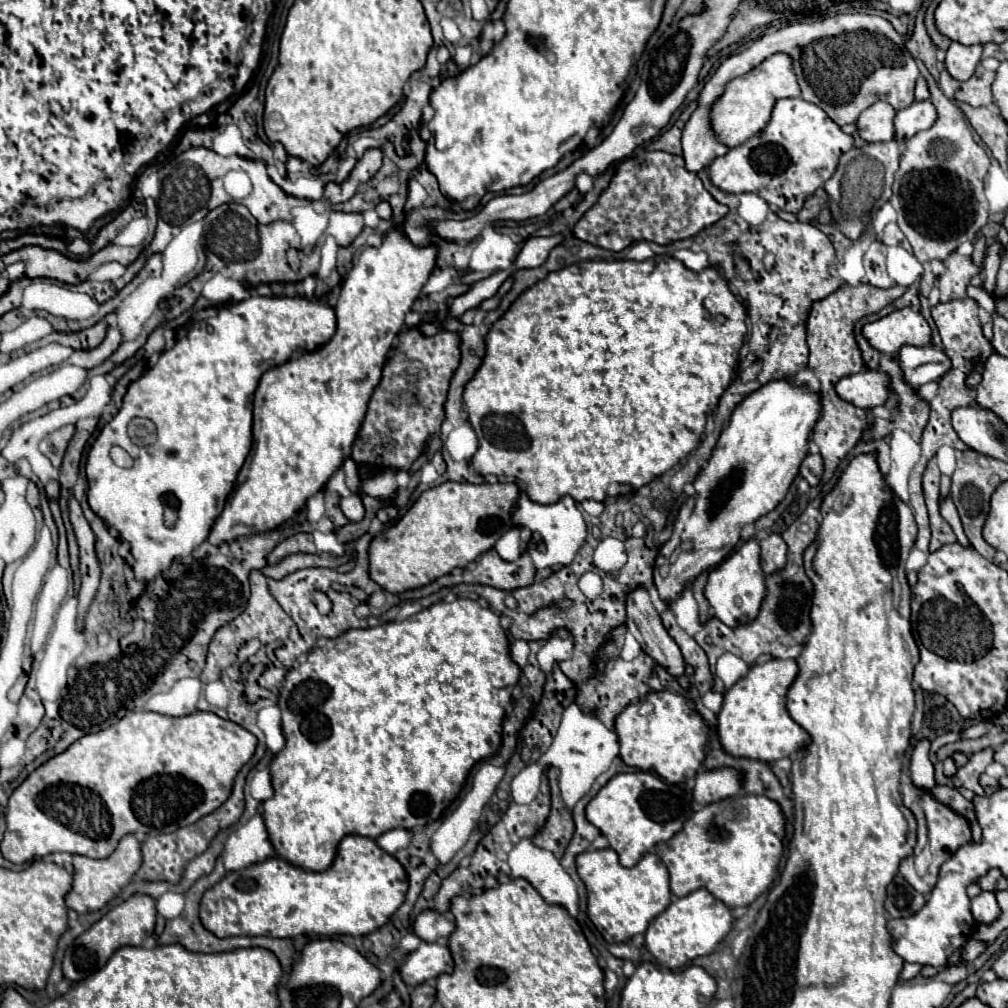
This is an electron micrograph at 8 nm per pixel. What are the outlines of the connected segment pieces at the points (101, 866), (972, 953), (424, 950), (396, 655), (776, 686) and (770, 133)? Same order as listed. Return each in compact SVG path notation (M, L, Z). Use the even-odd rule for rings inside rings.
M124 835L116 851L106 859L90 859L84 855L74 855L74 883L64 897L66 907L74 909L76 913L102 909L114 895L118 895L118 891L124 885L128 885L128 881L132 879L132 875L138 871L140 865L142 865L140 841L134 835Z
M970 939L970 941L964 945L962 961L974 961L982 951L984 951L984 943L980 943L980 941L976 941L976 939Z
M422 941L420 947L412 951L400 965L400 977L406 985L420 985L436 979L442 973L450 973L452 969L454 961L446 945Z
M464 597L452 603L445 601L434 603L432 607L404 621L392 621L392 623L383 623L378 627L366 627L366 629L350 629L342 633L340 637L330 639L324 647L314 647L296 667L292 667L286 673L286 681L280 687L280 695L278 695L278 707L282 711L282 731L286 735L286 745L270 765L274 795L262 803L264 825L268 829L270 843L276 855L286 859L294 867L300 867L306 871L324 871L332 865L336 847L346 835L362 835L362 837L376 839L378 835L390 829L424 827L440 819L442 811L460 793L470 769L478 761L498 751L502 741L504 707L512 699L512 689L518 677L520 677L520 667L510 659L508 637L506 637L506 631L500 627L498 615L492 609L484 609L476 601L464 599Z
M770 659L762 665L750 667L748 675L742 677L736 685L732 685L724 693L724 703L718 713L718 737L720 737L720 743L726 753L730 753L732 757L746 757L746 759L756 759L762 763L774 763L782 757L790 757L790 753L798 751L800 747L810 745L810 735L790 717L790 713L786 709L786 693L796 675L798 675L796 661Z
M800 97L794 99L778 99L778 103L772 109L772 117L768 125L754 137L750 137L746 143L728 149L724 157L718 157L710 163L710 179L712 183L728 193L756 193L772 207L778 207L782 211L798 213L804 205L804 199L810 197L818 187L828 181L838 165L838 157L854 147L852 135L846 135L818 105L808 103Z

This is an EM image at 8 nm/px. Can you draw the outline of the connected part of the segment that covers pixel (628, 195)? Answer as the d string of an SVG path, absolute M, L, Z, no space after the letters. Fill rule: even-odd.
M638 151L616 165L608 189L602 191L598 203L586 211L576 223L574 235L592 245L622 251L634 241L654 241L660 245L686 239L716 223L728 213L702 185L700 177L684 167L680 155L662 151Z

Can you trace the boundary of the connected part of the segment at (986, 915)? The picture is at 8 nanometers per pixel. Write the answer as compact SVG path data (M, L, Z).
M980 893L978 897L974 897L972 899L972 915L978 923L990 925L992 921L996 921L1000 915L996 895L994 893Z

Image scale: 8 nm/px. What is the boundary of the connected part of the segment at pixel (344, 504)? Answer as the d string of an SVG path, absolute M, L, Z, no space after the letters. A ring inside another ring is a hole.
M358 495L340 497L340 509L350 521L360 521L364 517L364 505L362 505Z

